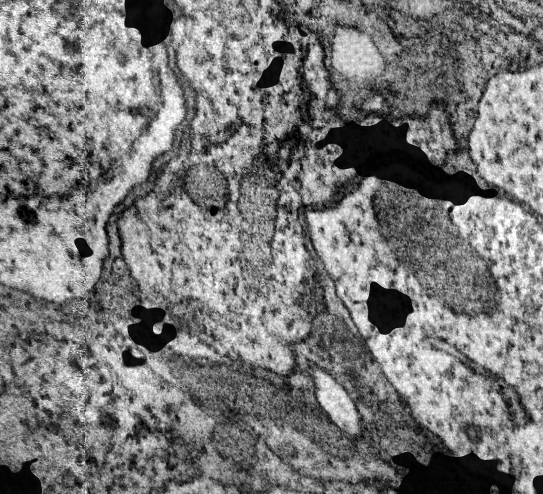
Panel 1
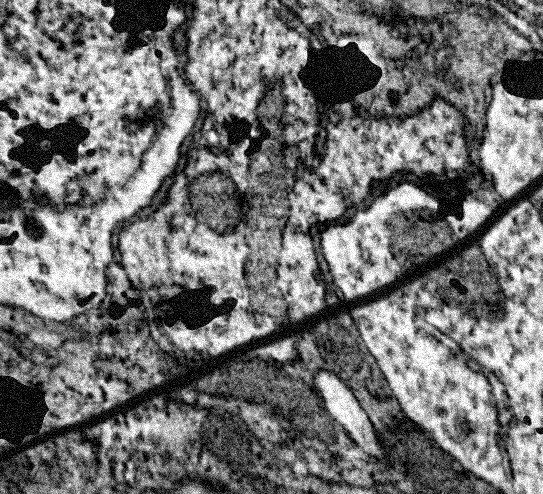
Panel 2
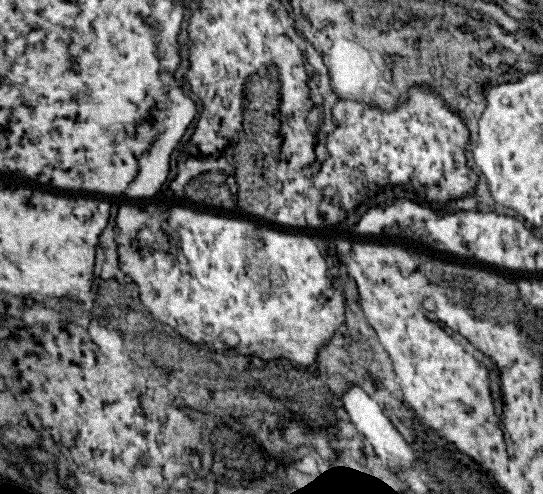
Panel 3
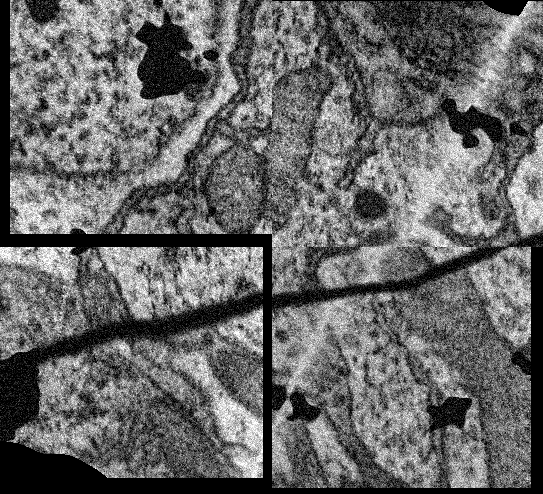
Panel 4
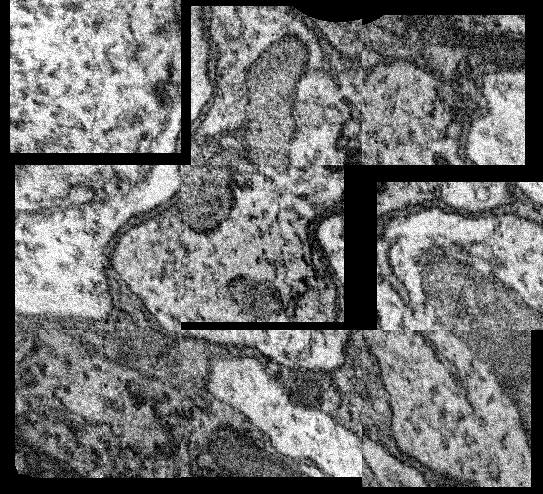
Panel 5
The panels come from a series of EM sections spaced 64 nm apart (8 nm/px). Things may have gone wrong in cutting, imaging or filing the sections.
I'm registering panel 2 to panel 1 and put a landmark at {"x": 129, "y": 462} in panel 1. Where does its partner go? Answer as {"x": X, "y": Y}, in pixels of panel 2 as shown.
{"x": 122, "y": 450}

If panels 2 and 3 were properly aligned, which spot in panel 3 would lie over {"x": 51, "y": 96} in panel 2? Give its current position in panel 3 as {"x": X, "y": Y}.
{"x": 45, "y": 114}

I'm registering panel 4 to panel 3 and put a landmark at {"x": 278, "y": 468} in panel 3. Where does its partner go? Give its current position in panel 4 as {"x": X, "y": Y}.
{"x": 215, "y": 452}

